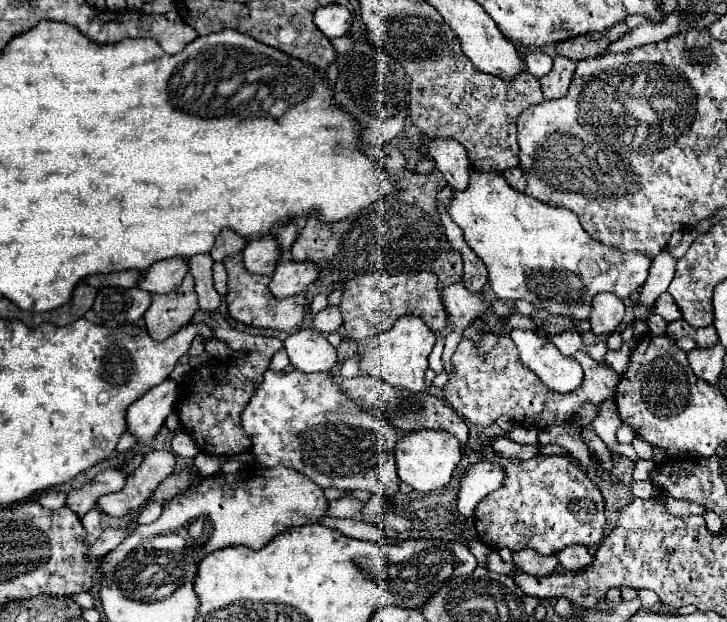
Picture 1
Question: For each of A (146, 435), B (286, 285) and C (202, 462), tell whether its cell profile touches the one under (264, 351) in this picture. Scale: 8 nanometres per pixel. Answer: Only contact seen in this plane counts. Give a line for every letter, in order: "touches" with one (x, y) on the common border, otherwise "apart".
A: touches (178, 399)
B: apart
C: touches (212, 454)

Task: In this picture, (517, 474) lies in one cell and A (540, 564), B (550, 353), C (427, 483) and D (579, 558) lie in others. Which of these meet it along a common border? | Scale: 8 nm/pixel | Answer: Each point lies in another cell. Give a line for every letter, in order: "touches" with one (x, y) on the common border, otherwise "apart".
A: touches (535, 551)
B: apart
C: apart
D: touches (575, 544)

